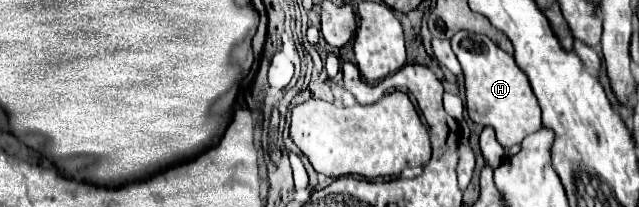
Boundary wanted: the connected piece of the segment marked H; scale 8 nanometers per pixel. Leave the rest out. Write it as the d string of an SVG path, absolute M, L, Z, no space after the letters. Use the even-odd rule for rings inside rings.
M458 31L450 39L450 43L456 59L462 65L466 87L466 109L474 123L482 127L492 127L496 131L498 143L504 149L520 143L526 135L542 127L538 101L534 99L530 83L526 83L526 75L522 75L512 55L504 53L486 35L470 31Z

